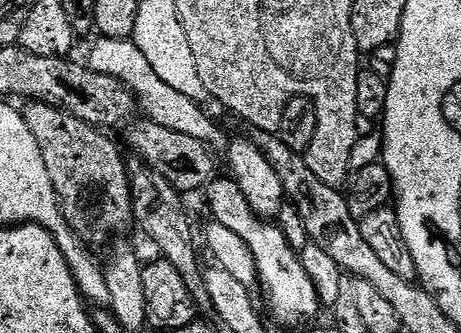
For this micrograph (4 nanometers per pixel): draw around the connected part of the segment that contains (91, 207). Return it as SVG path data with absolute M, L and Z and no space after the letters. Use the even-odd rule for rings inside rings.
M27 102L21 108L36 145L40 145L40 157L48 168L48 177L52 177L54 191L58 194L58 205L66 223L79 240L90 243L102 243L109 235L122 235L135 222L132 193L130 192L130 173L127 160L122 160L123 148L109 139L105 130L93 127L91 123L80 121L66 111L56 109L47 103Z

